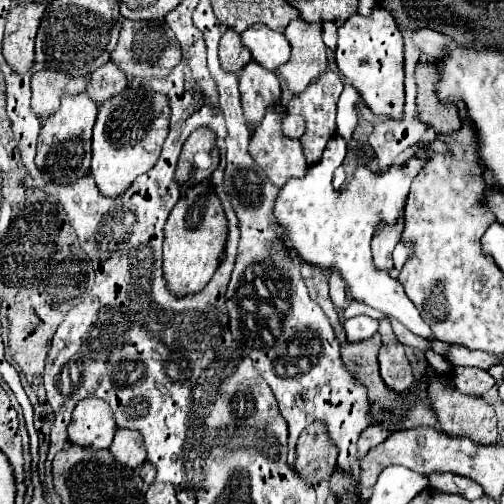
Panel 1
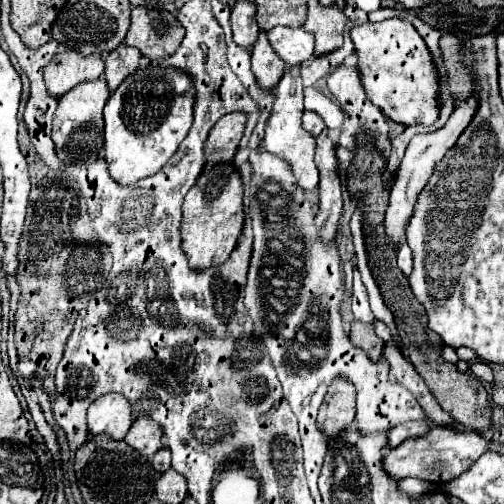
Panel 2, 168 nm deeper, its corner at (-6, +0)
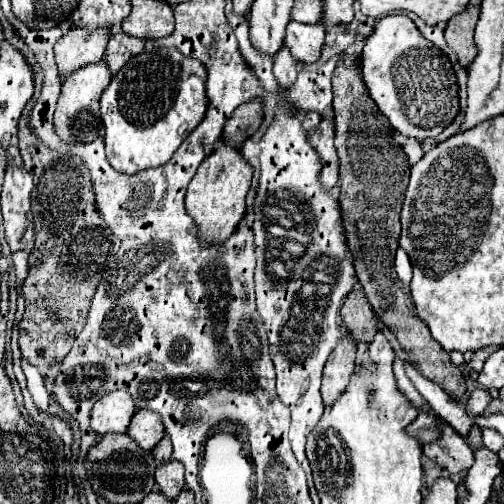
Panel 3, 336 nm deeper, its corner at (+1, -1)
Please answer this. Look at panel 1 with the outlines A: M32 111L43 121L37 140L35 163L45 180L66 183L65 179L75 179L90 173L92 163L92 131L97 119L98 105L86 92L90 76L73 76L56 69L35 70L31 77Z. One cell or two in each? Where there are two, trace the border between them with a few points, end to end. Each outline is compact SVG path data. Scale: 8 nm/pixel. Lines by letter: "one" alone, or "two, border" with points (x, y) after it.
A: two, border (85, 92), (64, 95), (60, 99), (56, 111), (43, 121)

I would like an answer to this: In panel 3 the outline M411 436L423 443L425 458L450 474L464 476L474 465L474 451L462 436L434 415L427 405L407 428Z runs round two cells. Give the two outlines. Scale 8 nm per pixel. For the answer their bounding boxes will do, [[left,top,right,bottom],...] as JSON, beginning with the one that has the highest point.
[[407,405,441,444],[423,421,474,476]]

